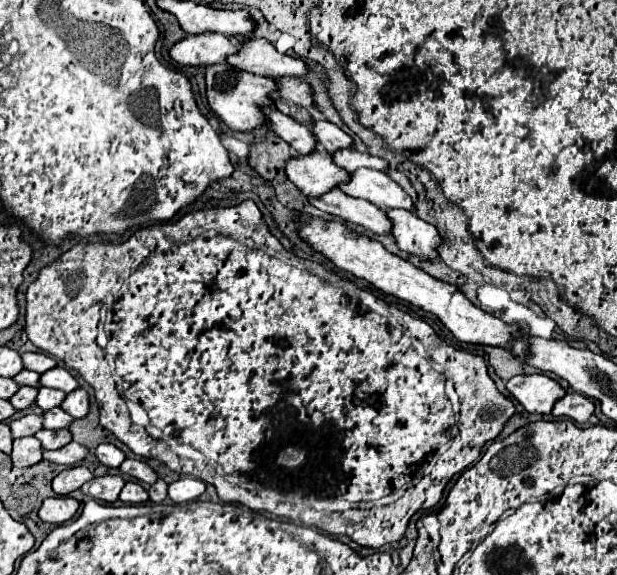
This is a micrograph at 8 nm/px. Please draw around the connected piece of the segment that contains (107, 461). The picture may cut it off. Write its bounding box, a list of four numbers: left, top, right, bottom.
[95,443,127,467]

